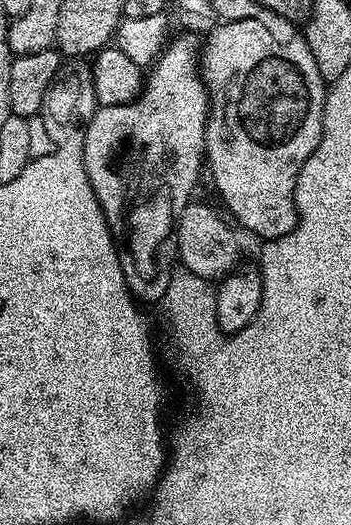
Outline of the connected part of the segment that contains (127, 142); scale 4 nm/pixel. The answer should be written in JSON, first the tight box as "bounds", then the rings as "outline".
{"bounds":[85,33,209,303],"outline":[[[181,33],[168,42],[159,58],[161,69],[148,74],[141,95],[128,105],[102,105],[85,128],[85,170],[87,179],[103,207],[103,215],[117,242],[127,287],[138,302],[159,303],[165,298],[167,283],[175,272],[177,224],[181,212],[191,204],[197,176],[205,161],[205,128],[209,118],[209,90],[201,79],[202,38]]]}

